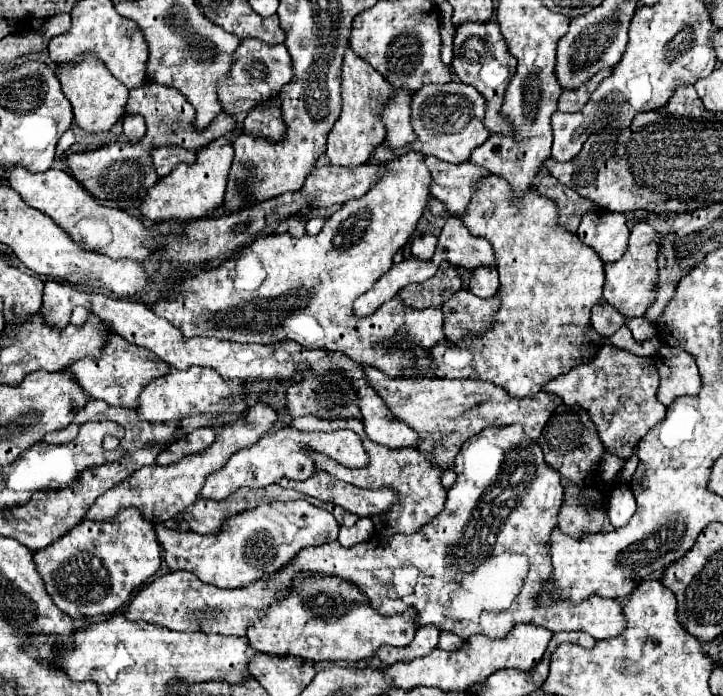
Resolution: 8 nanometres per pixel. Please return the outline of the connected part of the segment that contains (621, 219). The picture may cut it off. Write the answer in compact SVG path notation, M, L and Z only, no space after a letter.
M601 207L591 209L581 219L577 235L585 245L593 247L603 261L617 261L627 251L627 217L623 213L609 213Z

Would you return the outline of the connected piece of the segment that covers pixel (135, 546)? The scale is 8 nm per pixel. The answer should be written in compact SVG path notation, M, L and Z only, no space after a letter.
M125 509L117 525L79 523L71 533L33 553L37 573L57 607L73 619L107 615L125 605L129 595L141 587L161 567L161 547L153 523L145 521L137 509Z

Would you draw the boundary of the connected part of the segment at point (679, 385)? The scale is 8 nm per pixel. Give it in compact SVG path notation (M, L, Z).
M663 345L655 353L655 365L659 367L661 387L659 387L659 401L663 405L671 405L673 399L681 395L697 395L701 389L701 377L693 355L685 353L677 347Z

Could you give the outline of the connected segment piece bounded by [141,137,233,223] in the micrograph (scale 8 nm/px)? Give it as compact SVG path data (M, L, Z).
M213 139L197 151L195 163L181 163L169 175L161 177L153 189L147 191L141 203L141 215L153 223L167 219L201 219L217 205L223 205L229 165L233 163L233 145L229 139Z

